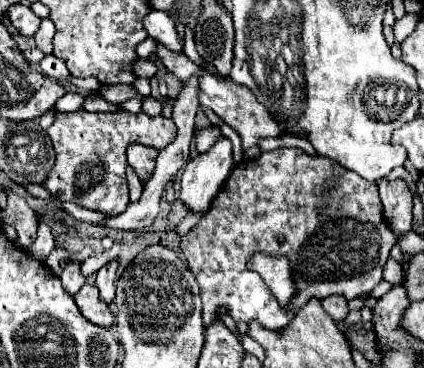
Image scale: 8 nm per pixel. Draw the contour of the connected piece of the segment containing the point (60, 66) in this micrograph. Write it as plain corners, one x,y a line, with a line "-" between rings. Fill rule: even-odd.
46,54
44,56
44,60
40,62
40,70
42,70
42,74
46,74
46,76
58,80
58,82
66,82
68,76
70,76
70,72
64,66
64,62
58,60
54,54

